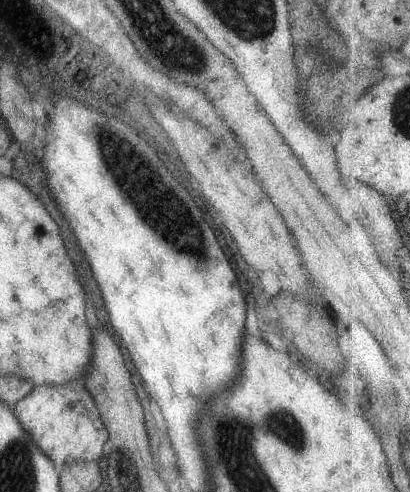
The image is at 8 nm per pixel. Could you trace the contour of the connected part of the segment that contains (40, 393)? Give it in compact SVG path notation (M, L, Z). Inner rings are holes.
M79 381L65 386L32 386L31 392L14 404L13 416L58 472L72 462L97 463L103 445L108 441L108 432L101 422L99 411L86 387Z

